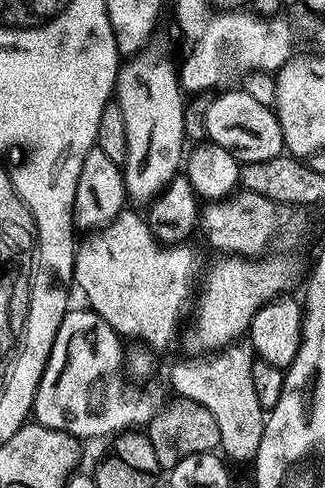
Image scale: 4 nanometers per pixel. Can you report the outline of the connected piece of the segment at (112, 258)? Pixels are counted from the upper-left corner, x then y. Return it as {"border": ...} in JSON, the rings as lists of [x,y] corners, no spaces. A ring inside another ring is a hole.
{"border":[[[125,208],[122,212],[117,215],[117,217],[98,228],[92,229],[91,234],[87,239],[80,241],[75,248],[75,280],[74,285],[77,287],[81,293],[87,297],[86,305],[90,309],[95,311],[97,316],[101,316],[101,320],[105,320],[110,324],[114,330],[121,336],[127,336],[127,334],[135,337],[132,339],[142,340],[144,343],[150,344],[152,347],[158,348],[158,346],[163,346],[171,337],[175,334],[175,324],[179,320],[179,309],[183,306],[183,301],[187,298],[187,289],[191,286],[191,254],[186,249],[186,245],[180,244],[174,248],[166,248],[162,243],[156,242],[151,227],[147,225],[147,219],[142,213],[138,214],[137,211],[131,210],[135,208]]]}

